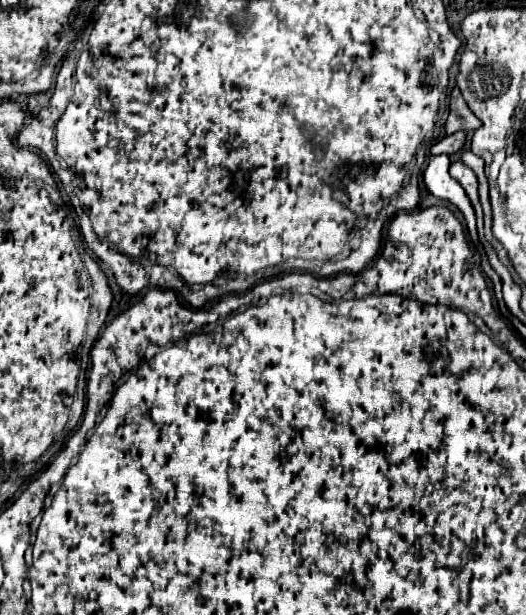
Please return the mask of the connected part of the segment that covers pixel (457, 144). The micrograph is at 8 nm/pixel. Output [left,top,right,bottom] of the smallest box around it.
[430,131,466,155]

